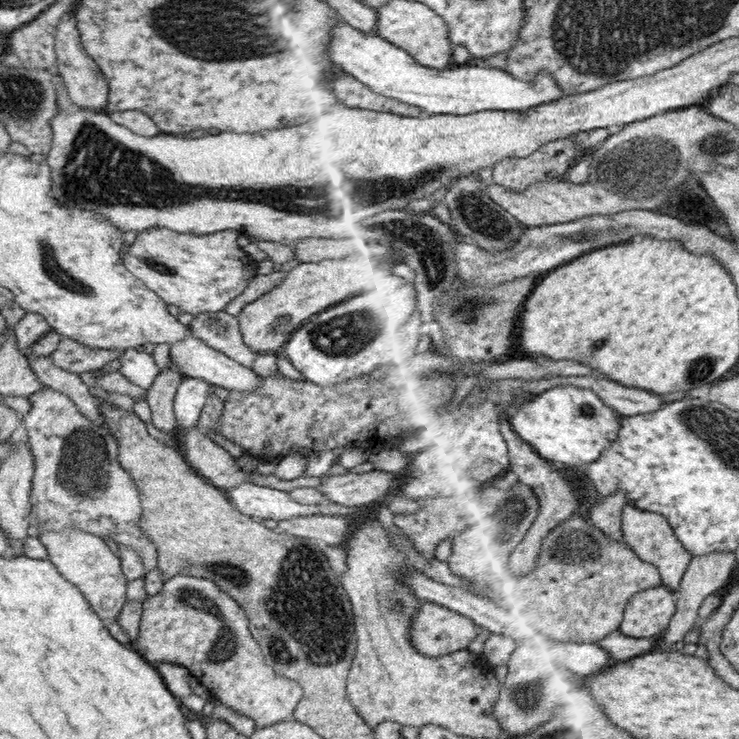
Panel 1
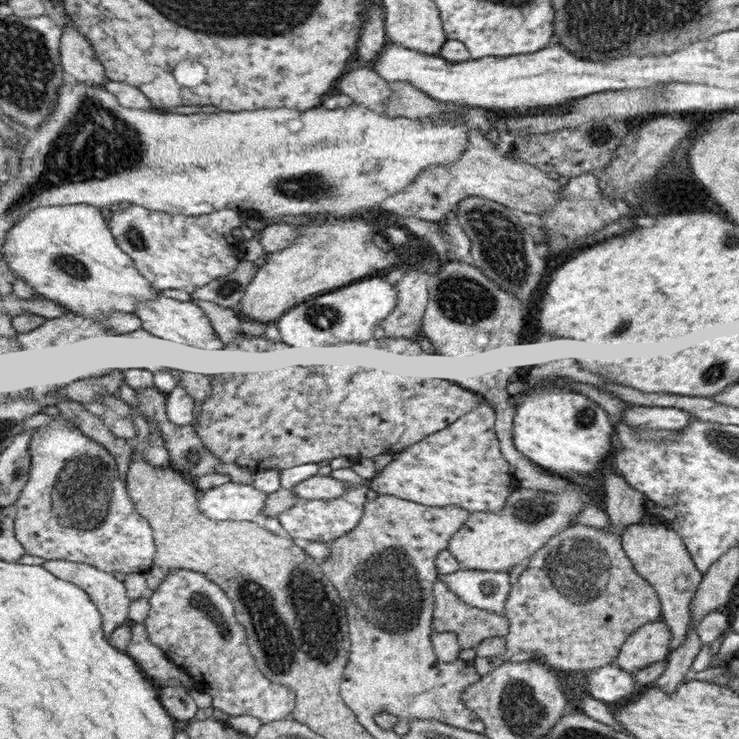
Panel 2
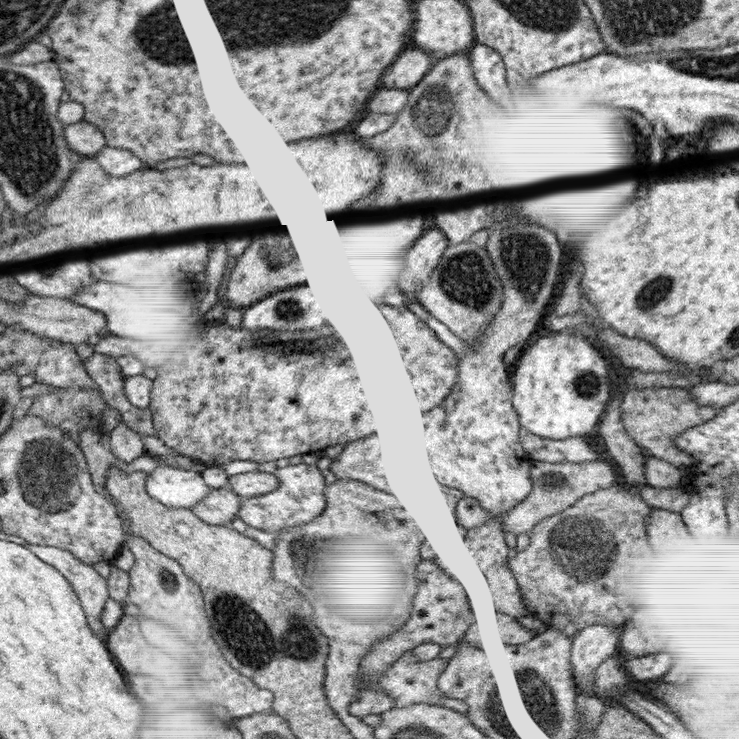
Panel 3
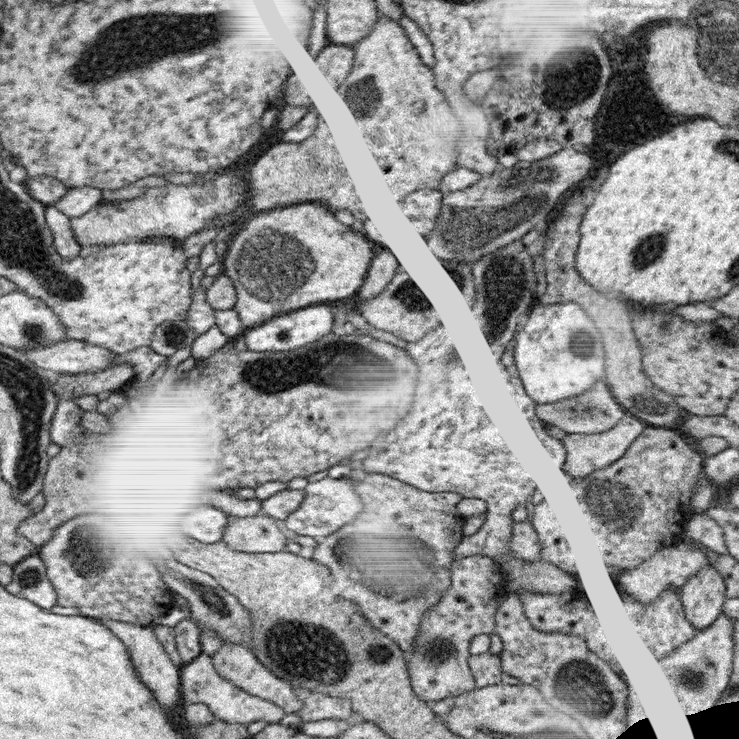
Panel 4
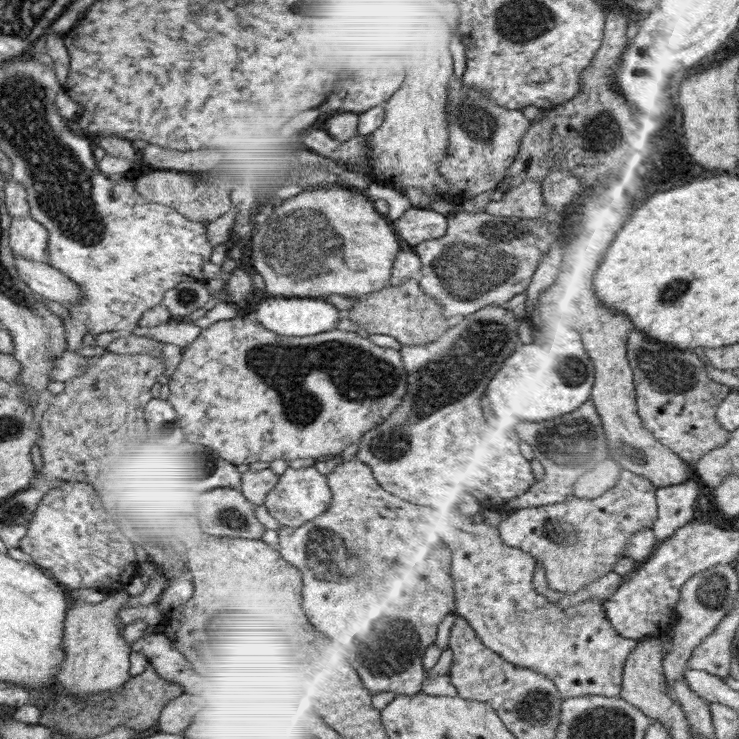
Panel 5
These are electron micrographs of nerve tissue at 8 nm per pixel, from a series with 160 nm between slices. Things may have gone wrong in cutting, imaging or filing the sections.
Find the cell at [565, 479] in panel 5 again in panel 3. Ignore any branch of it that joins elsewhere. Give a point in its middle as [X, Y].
[573, 451]

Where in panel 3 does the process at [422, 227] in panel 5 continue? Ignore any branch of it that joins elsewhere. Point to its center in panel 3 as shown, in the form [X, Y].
[475, 443]

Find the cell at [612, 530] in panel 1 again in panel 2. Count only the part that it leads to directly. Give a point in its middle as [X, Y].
[625, 506]

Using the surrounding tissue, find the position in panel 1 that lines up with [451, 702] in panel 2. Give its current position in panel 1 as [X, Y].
[453, 700]

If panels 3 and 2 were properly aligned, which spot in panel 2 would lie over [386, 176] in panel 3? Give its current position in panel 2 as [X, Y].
[359, 154]

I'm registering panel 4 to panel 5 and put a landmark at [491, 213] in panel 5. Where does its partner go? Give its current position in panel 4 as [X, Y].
[478, 174]

